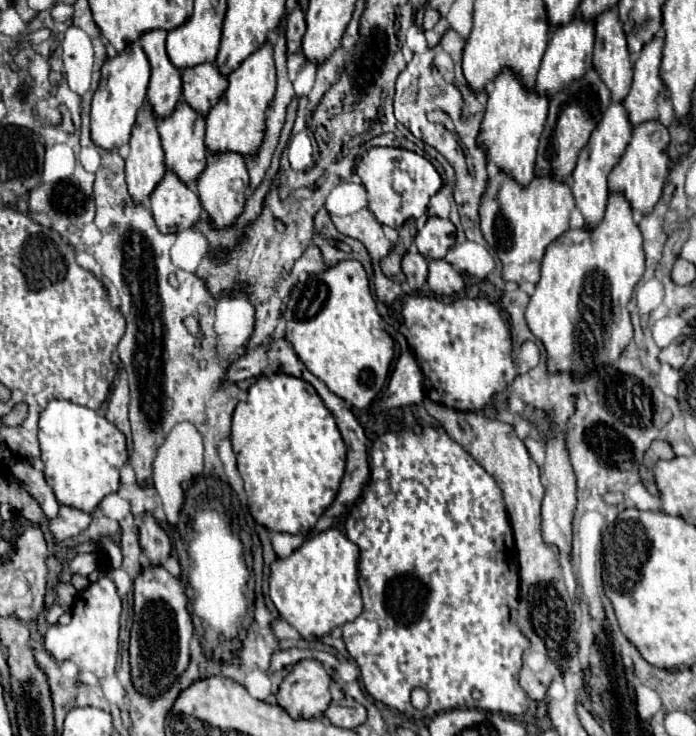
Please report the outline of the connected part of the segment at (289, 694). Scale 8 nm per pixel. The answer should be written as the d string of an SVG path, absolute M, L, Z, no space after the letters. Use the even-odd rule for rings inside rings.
M301 660L283 678L277 702L291 718L313 718L327 710L331 702L331 674L319 660Z

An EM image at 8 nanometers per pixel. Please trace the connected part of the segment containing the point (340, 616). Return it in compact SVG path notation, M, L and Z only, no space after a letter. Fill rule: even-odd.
M329 528L305 540L291 556L277 558L271 564L269 594L279 616L303 638L325 636L333 628L355 620L363 612L357 566L359 548L337 528Z

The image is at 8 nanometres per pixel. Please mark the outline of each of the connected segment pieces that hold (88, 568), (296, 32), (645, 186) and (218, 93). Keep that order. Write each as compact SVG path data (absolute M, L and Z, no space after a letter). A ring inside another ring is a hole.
M77 554L71 562L69 562L69 572L71 574L81 574L81 576L89 576L93 570L97 568L95 564L95 554Z
M297 4L287 14L287 26L285 26L285 38L287 38L287 52L297 52L301 48L301 40L305 34L305 14L301 6Z
M645 122L635 126L627 152L619 160L619 164L609 174L609 190L625 196L633 210L639 210L643 216L649 214L661 198L661 190L669 172L669 156L667 156L669 132L659 122Z
M199 64L183 70L183 98L197 112L207 116L211 106L219 102L227 90L227 78L219 74L215 64Z

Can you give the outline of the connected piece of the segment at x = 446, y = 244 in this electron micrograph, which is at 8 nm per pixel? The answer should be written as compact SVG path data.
M429 218L427 224L417 232L414 243L427 260L437 260L447 254L455 244L455 226L449 218Z

